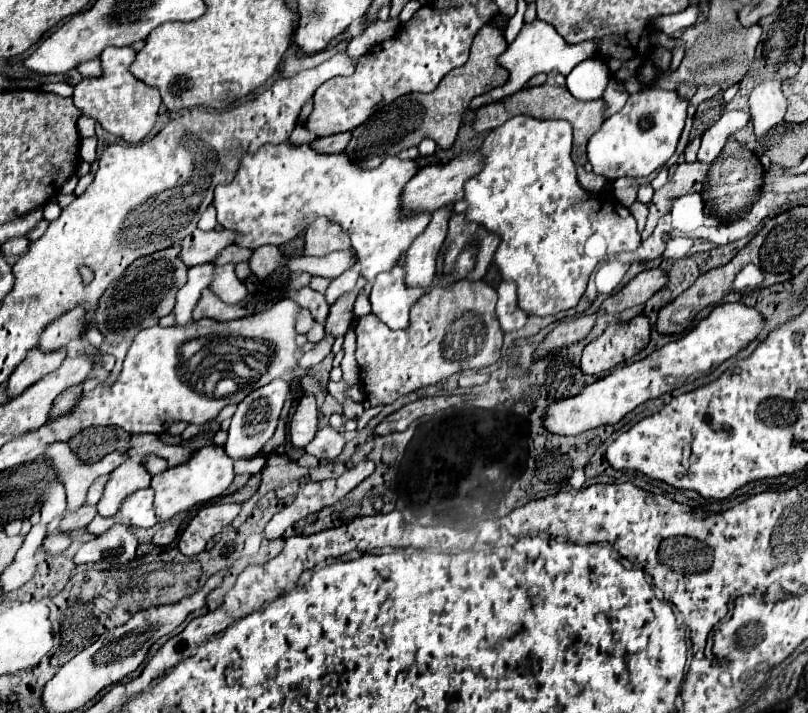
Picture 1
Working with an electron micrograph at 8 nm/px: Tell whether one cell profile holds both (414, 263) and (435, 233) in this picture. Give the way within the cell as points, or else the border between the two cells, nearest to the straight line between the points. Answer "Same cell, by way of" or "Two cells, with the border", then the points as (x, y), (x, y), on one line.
Same cell, by way of (418, 256)

